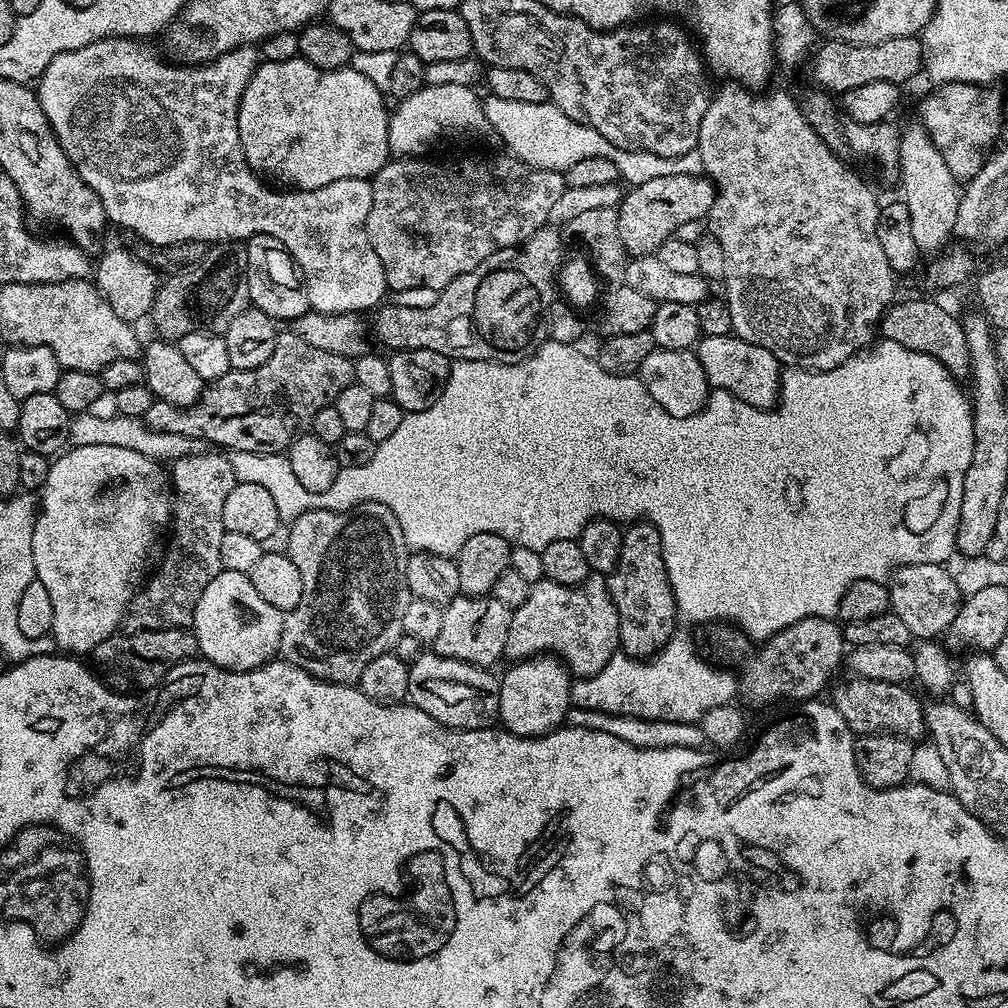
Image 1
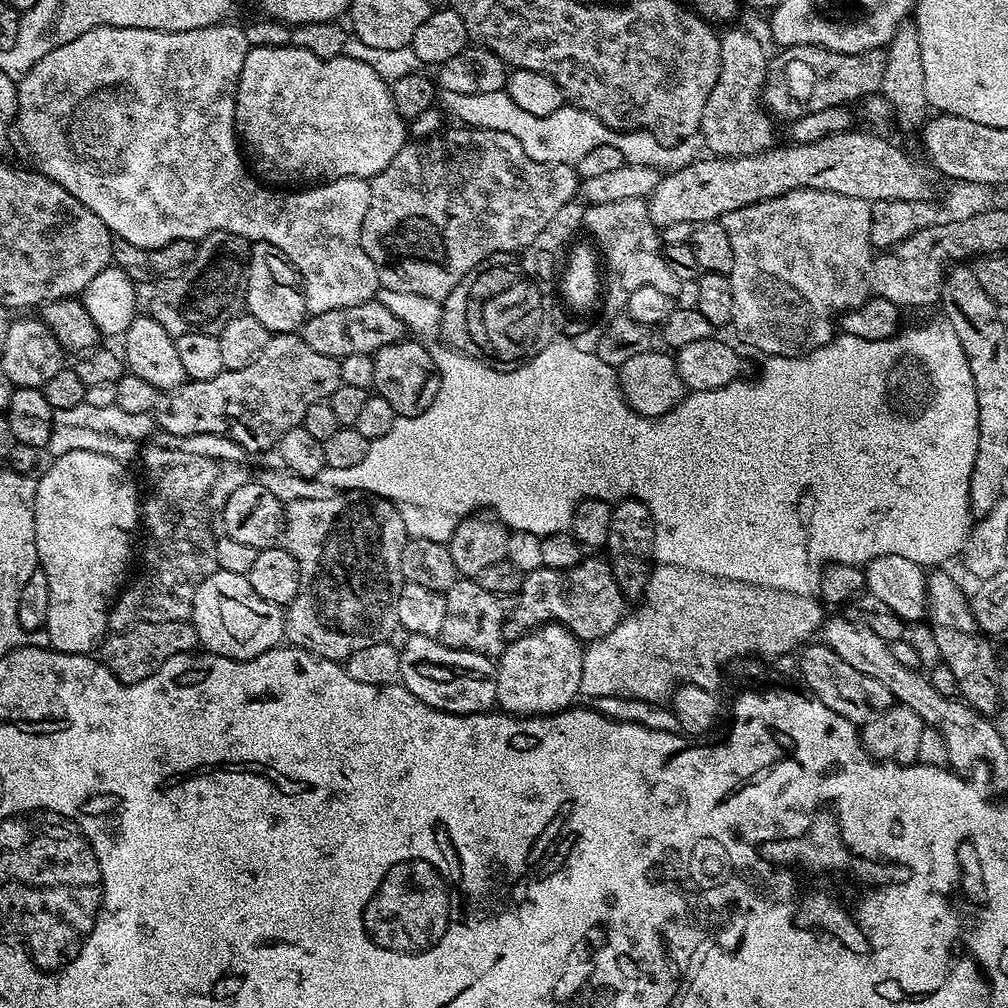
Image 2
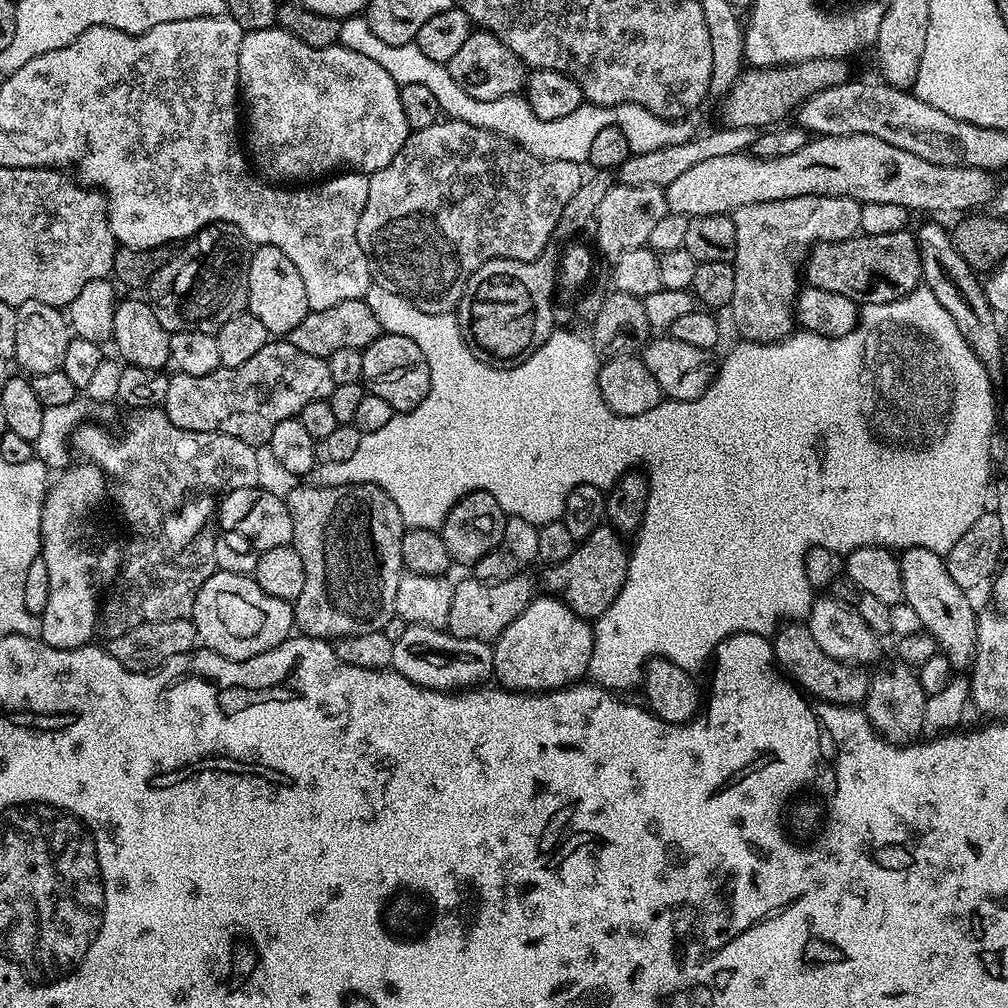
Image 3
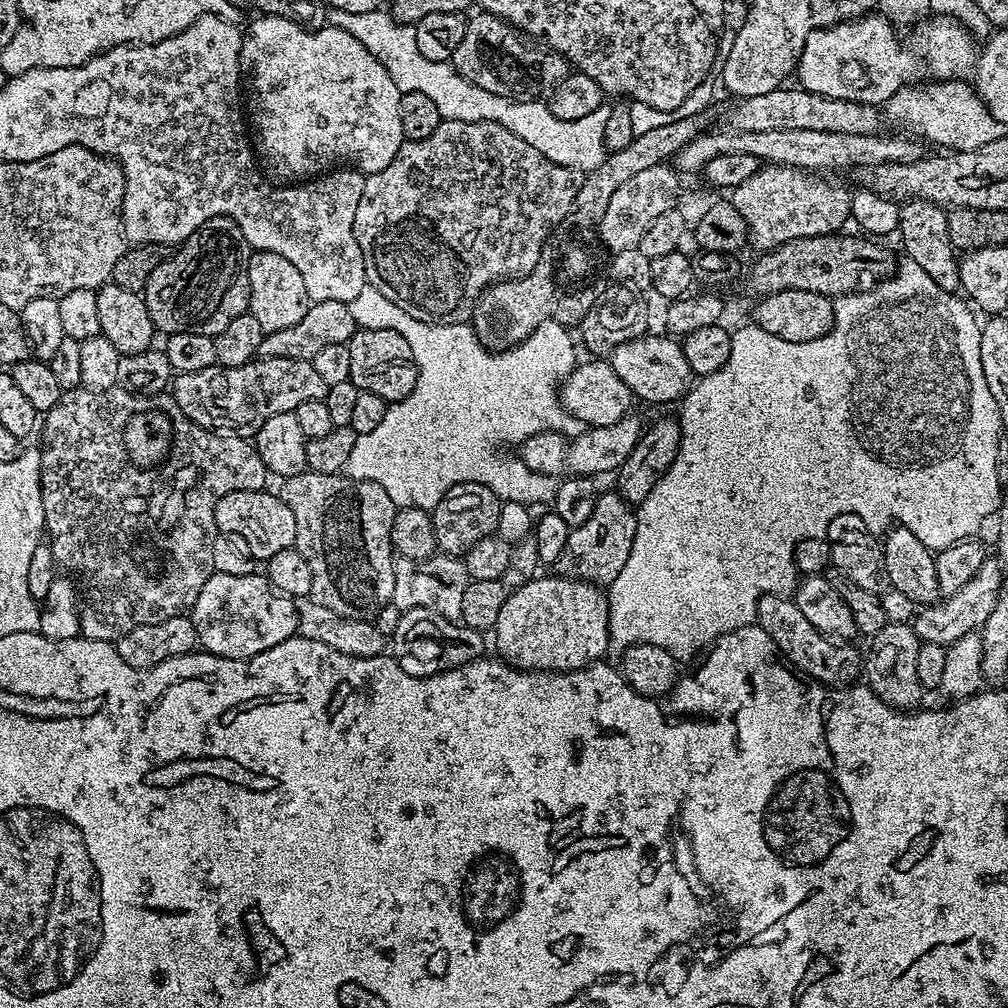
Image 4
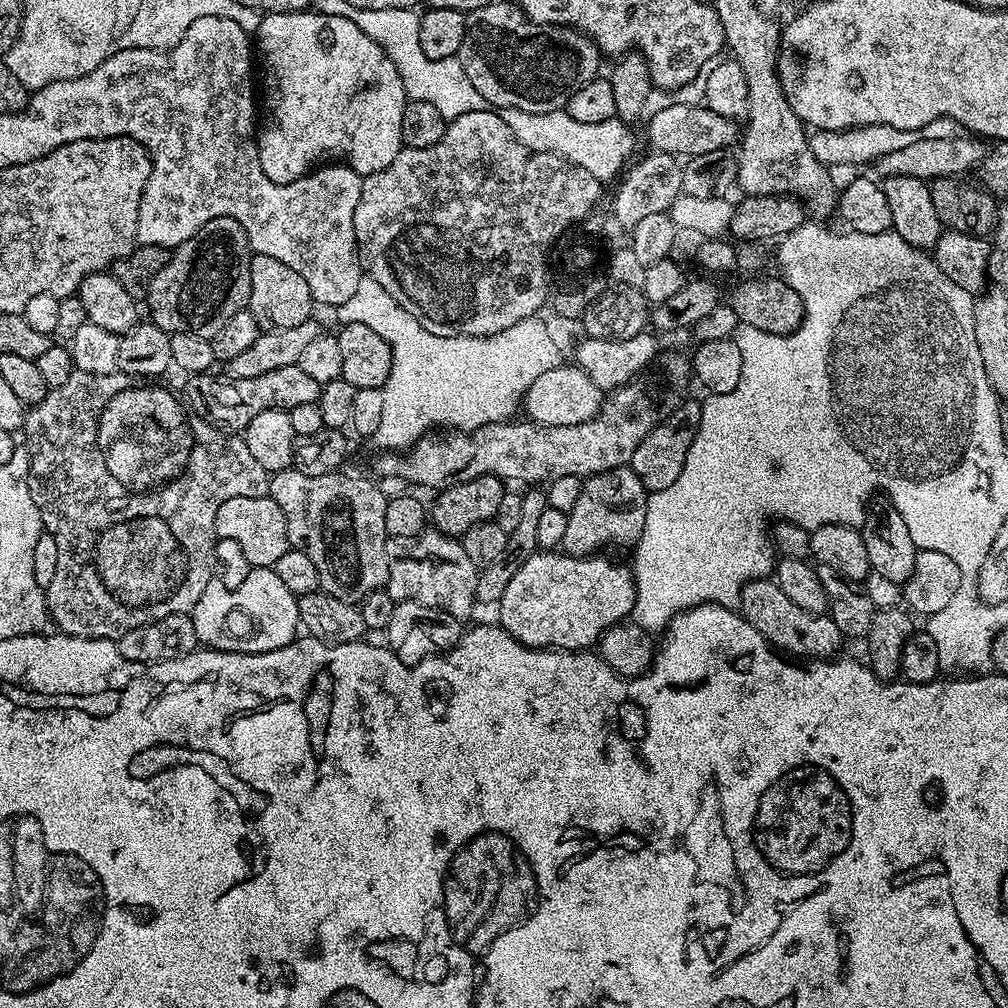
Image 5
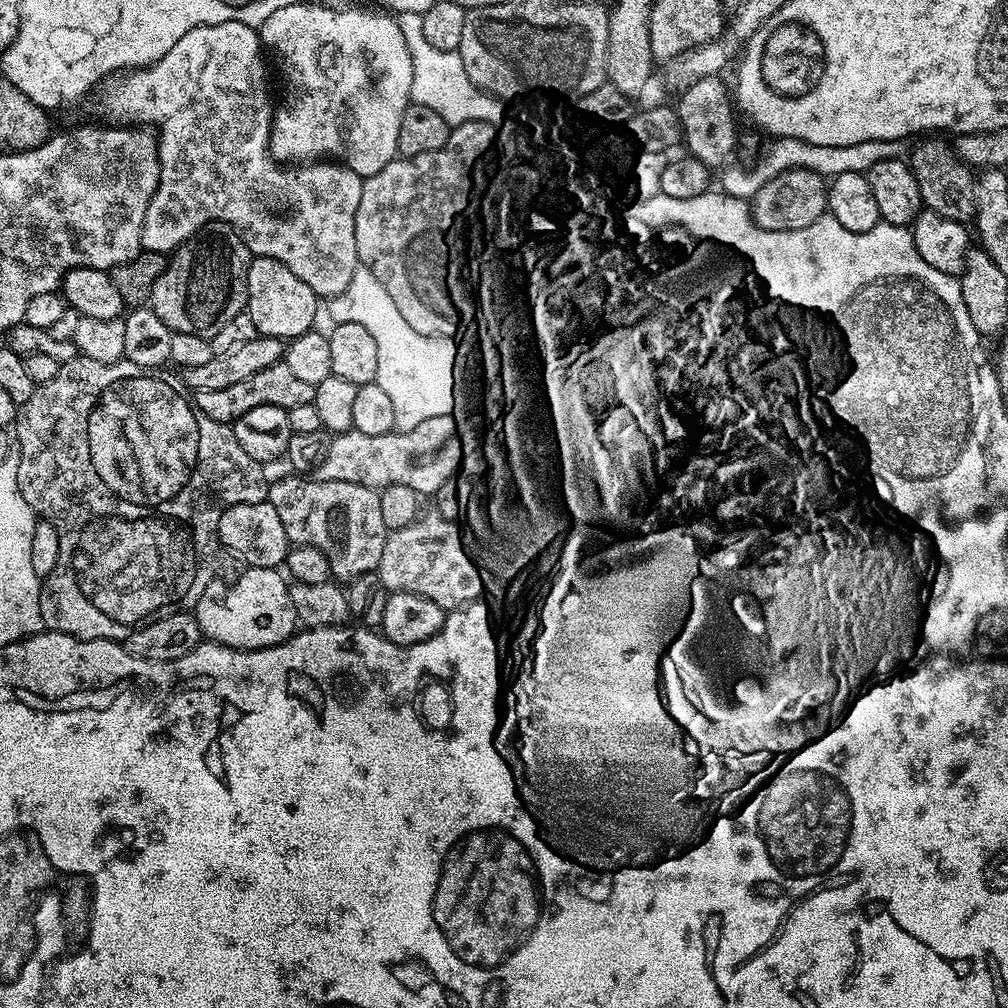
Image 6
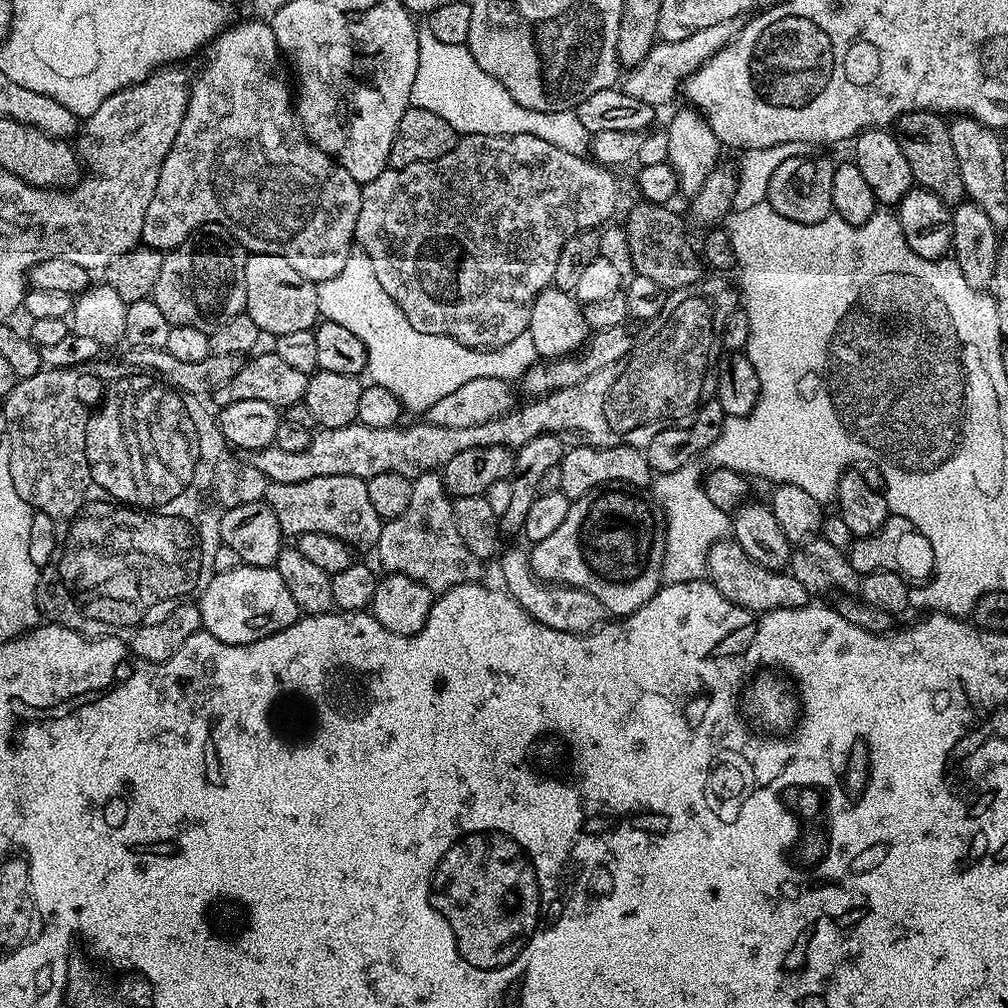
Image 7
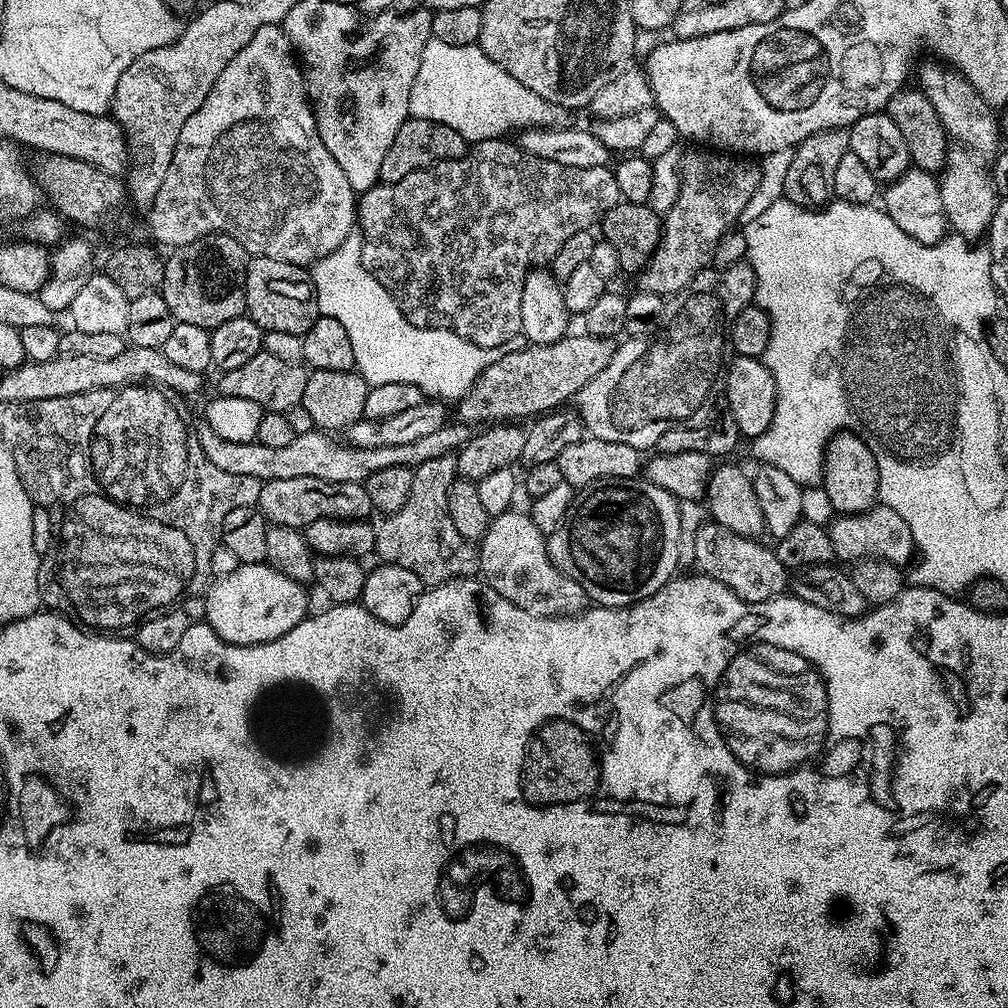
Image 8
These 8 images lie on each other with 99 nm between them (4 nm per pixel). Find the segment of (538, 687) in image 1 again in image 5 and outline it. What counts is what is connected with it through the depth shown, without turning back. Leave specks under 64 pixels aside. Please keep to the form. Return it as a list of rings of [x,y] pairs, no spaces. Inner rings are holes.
[[[540,550],[530,559],[524,560],[522,566],[518,566],[518,574],[510,578],[510,583],[506,585],[506,590],[502,598],[498,601],[500,608],[499,627],[504,628],[518,642],[522,642],[527,648],[555,648],[562,652],[582,652],[599,645],[600,638],[604,634],[604,629],[613,628],[615,624],[627,621],[632,614],[632,607],[636,601],[636,585],[632,578],[632,569],[627,563],[615,564],[612,560],[607,560],[604,554],[593,554],[591,556],[570,556],[560,550]]]

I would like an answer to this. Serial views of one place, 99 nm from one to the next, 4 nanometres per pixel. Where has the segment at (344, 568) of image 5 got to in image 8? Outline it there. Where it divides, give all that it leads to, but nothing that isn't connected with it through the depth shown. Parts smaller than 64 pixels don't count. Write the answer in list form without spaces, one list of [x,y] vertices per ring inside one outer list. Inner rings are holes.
[[[274,478],[260,485],[258,505],[269,525],[281,524],[303,529],[317,518],[335,520],[363,520],[373,515],[370,494],[366,494],[363,484],[354,482],[326,482],[322,478]]]

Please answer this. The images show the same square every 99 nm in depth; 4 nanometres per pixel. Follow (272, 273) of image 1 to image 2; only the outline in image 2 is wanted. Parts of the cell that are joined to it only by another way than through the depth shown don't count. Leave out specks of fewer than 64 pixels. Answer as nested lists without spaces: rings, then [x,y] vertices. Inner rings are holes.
[[[263,242],[252,244],[252,257],[248,263],[248,289],[244,292],[247,315],[258,318],[269,334],[296,332],[309,315],[304,297],[304,285],[300,283],[295,268],[285,260],[274,246]]]

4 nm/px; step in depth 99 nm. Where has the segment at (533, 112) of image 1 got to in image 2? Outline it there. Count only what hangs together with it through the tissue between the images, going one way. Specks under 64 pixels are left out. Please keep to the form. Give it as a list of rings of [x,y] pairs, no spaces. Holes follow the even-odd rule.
[[[444,92],[442,104],[457,116],[461,125],[486,130],[502,130],[502,134],[511,134],[521,144],[522,150],[534,158],[534,162],[543,164],[570,164],[575,166],[580,158],[585,157],[596,146],[614,146],[622,154],[625,164],[650,166],[661,170],[675,170],[693,164],[701,159],[705,151],[703,138],[697,134],[690,138],[682,138],[673,144],[663,144],[654,134],[639,130],[617,130],[607,128],[594,114],[581,108],[565,106],[554,110],[554,114],[546,114],[546,118],[538,118],[521,110],[505,92],[494,94],[454,94]]]

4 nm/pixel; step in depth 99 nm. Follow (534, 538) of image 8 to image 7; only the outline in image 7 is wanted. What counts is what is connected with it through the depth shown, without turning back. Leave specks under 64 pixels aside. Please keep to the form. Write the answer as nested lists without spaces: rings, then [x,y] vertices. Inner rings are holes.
[[[506,548],[498,556],[500,576],[504,579],[505,584],[503,587],[508,595],[516,601],[516,604],[522,606],[522,610],[530,613],[538,622],[542,622],[542,626],[550,626],[550,630],[583,634],[591,632],[605,623],[604,607],[602,602],[598,602],[598,598],[594,598],[594,594],[581,588],[570,588],[545,582],[540,577],[533,576],[529,553],[525,549],[523,552],[520,548]]]

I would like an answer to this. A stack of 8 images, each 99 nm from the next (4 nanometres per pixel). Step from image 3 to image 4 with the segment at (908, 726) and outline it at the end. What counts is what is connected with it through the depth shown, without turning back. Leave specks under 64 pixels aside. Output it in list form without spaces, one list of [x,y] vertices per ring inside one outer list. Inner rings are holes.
[[[886,623],[867,643],[868,653],[865,651],[862,656],[862,676],[868,679],[865,680],[867,688],[892,708],[915,709],[919,705],[916,703],[926,696],[926,689],[918,682],[918,650],[921,642],[914,634],[911,623]]]

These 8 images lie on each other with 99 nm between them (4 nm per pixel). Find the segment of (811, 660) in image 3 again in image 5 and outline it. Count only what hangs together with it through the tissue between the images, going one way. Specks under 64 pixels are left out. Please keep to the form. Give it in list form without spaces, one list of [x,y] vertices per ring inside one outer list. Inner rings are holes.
[[[775,579],[746,582],[740,591],[738,611],[746,622],[750,622],[750,626],[754,626],[754,630],[758,630],[758,634],[766,637],[768,643],[781,653],[796,658],[832,658],[839,653],[836,651],[840,648],[842,637],[831,615],[802,610],[802,606],[790,602],[790,598],[778,590]]]

